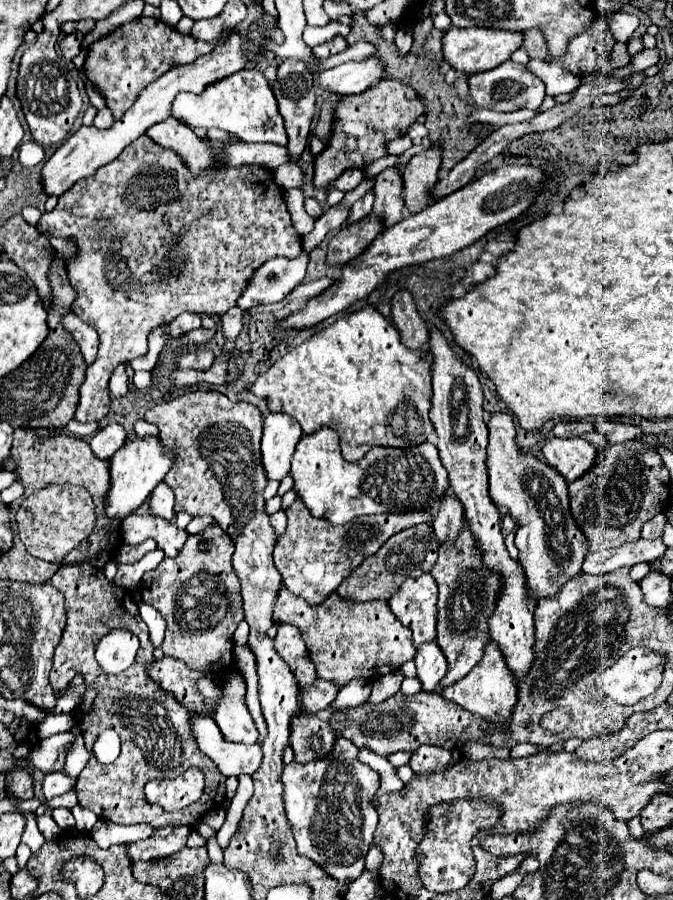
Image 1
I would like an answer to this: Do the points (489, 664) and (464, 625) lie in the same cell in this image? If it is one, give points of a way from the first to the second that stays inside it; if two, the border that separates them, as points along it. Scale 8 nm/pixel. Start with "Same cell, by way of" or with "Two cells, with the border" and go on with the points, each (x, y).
Two cells, with the border (440, 691), (466, 677), (478, 664), (478, 661), (482, 659), (484, 647), (491, 640)

